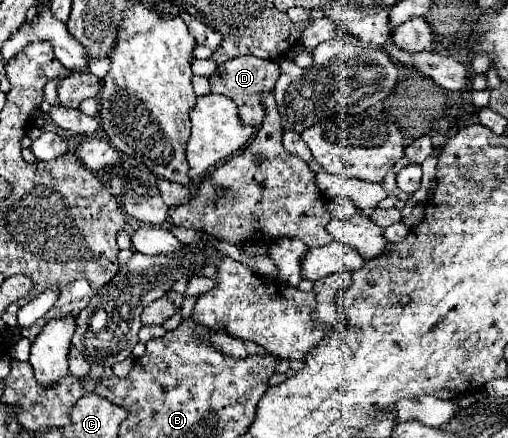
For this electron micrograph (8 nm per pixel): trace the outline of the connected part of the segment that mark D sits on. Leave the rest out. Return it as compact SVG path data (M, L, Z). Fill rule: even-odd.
M237 56L225 64L221 64L215 74L211 74L211 92L229 96L239 106L239 116L245 124L259 126L265 118L265 106L261 102L261 94L271 92L279 78L279 64L273 60L261 60L255 56Z

